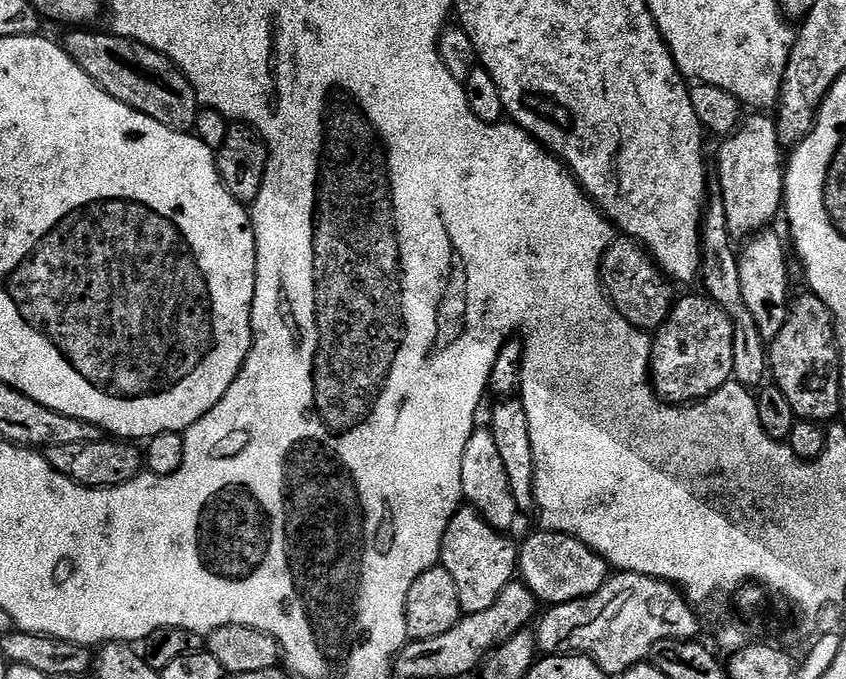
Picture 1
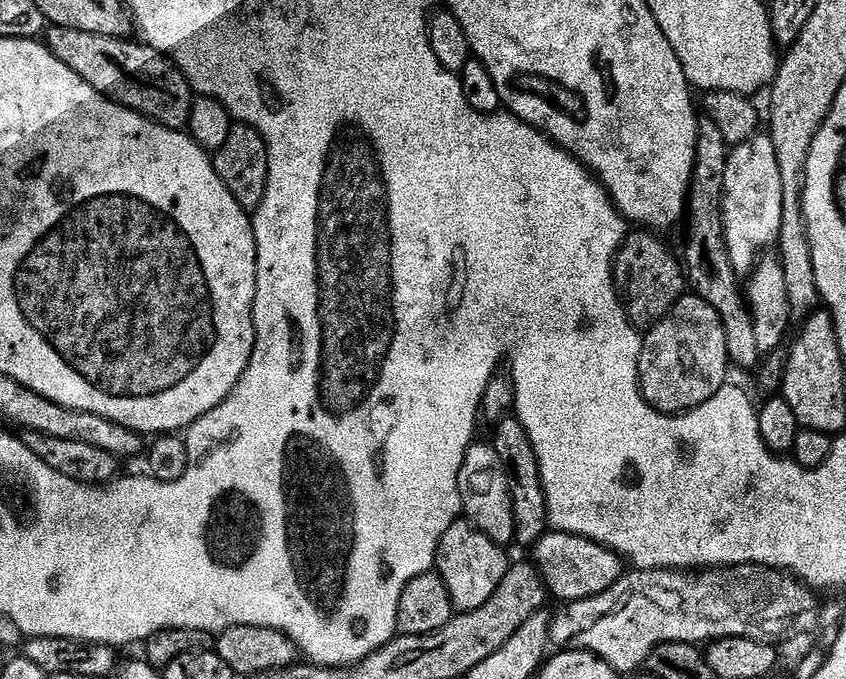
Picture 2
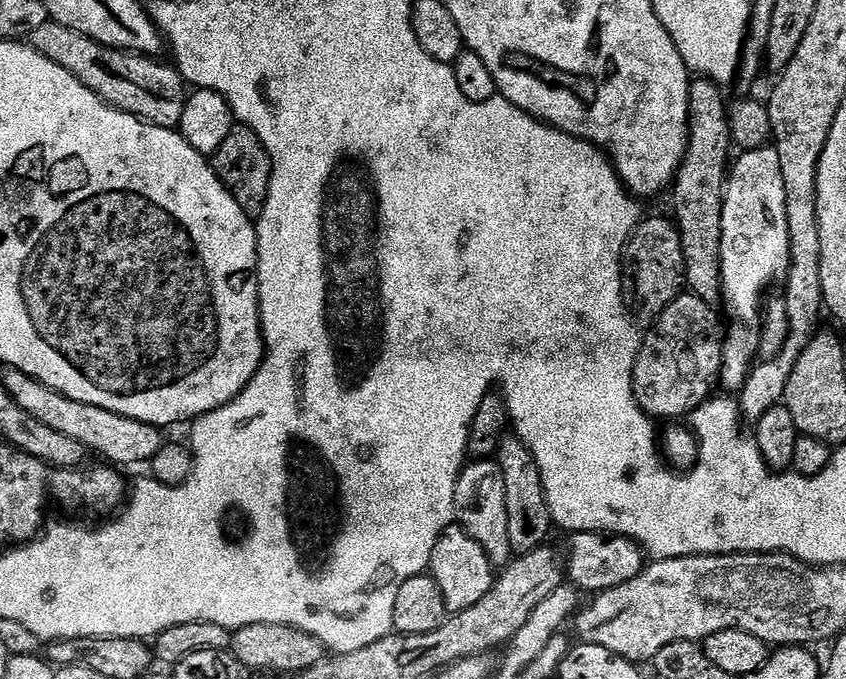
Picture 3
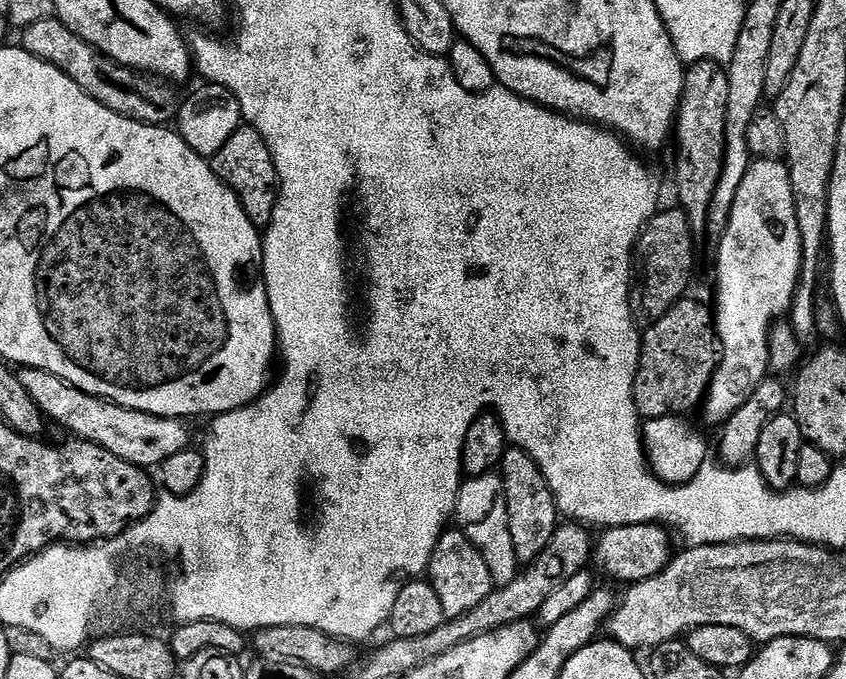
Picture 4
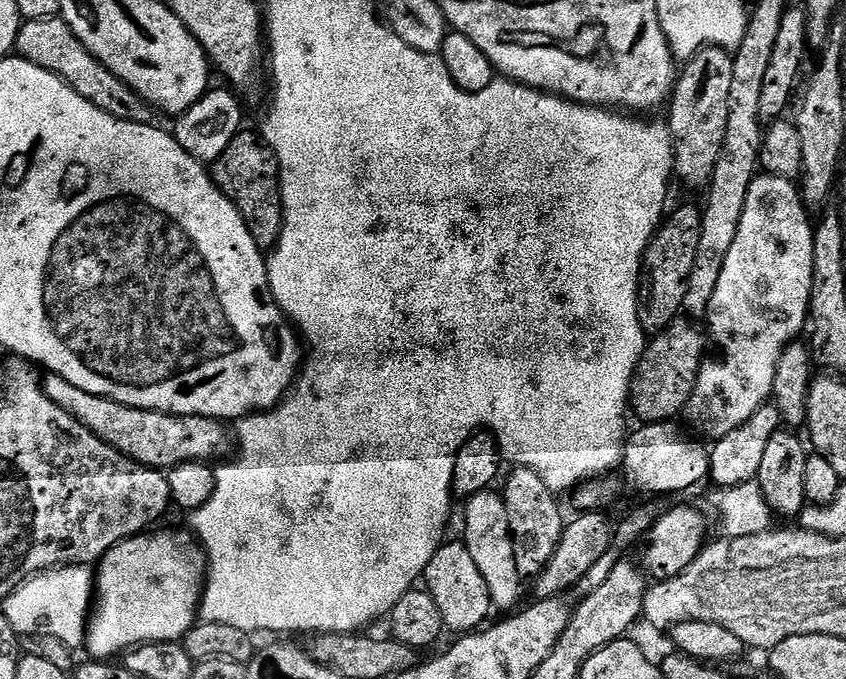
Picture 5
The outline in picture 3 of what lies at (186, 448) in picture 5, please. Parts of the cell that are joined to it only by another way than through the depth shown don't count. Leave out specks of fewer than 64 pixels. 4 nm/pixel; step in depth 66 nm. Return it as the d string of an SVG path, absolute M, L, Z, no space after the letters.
M8 368L5 373L5 376L2 376L2 382L6 386L6 390L10 390L14 402L18 402L18 406L22 406L22 410L26 410L28 414L34 414L34 418L38 418L38 422L46 422L46 426L58 430L58 434L66 434L66 438L75 438L78 442L82 442L82 446L86 446L89 453L96 455L97 452L98 455L105 456L108 459L105 461L109 465L147 465L154 458L154 454L158 454L162 443L162 437L160 437L162 432L154 425L138 422L134 418L126 418L122 414L114 414L114 410L102 410L102 406L90 406L86 402L74 402L74 398L66 398L61 392L55 392L50 386L30 378L30 374L22 374L17 368Z

